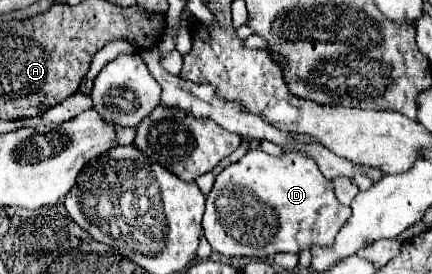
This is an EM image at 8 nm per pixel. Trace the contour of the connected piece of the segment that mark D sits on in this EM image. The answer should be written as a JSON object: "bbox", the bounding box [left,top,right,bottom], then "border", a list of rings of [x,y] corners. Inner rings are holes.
{"bbox":[203,149,351,257],"border":[[[249,149],[243,159],[239,159],[239,161],[233,163],[233,165],[229,165],[227,169],[223,169],[223,171],[217,175],[215,185],[213,185],[213,189],[211,189],[209,197],[207,197],[207,209],[205,209],[205,215],[203,215],[203,235],[205,235],[205,239],[209,241],[211,249],[213,249],[215,253],[225,255],[225,257],[235,257],[235,255],[239,255],[239,257],[267,257],[267,255],[275,255],[275,253],[301,253],[303,249],[313,247],[313,245],[321,245],[321,247],[323,247],[323,245],[325,245],[325,247],[333,245],[333,239],[335,239],[337,231],[347,223],[349,215],[351,215],[351,209],[345,207],[345,205],[341,205],[341,203],[337,201],[337,197],[335,197],[335,193],[333,193],[331,181],[327,181],[327,179],[321,175],[321,171],[319,171],[319,167],[317,167],[317,163],[315,163],[313,159],[309,159],[309,157],[301,155],[301,153],[283,153],[281,157],[271,157],[271,155],[263,153],[261,149]]]}

